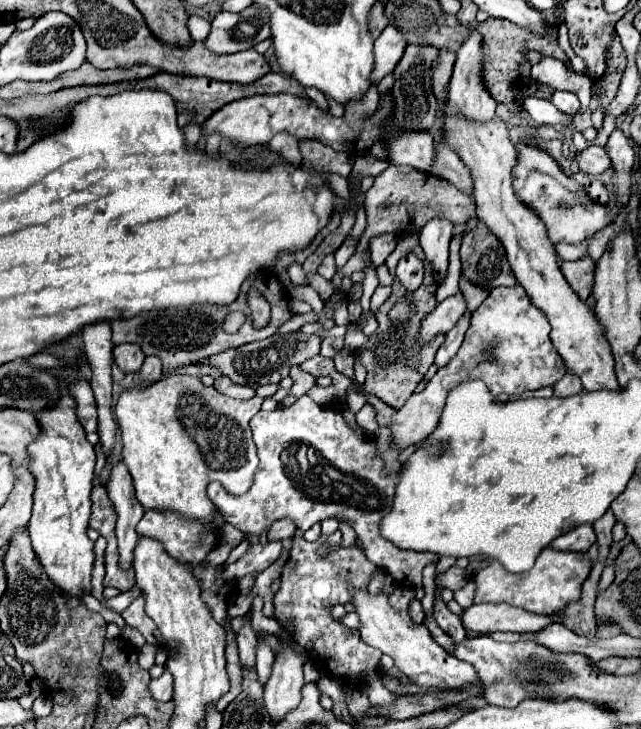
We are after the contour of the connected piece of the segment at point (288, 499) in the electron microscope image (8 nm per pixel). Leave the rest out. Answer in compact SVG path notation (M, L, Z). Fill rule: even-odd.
M303 395L287 409L275 409L273 413L259 411L251 419L251 429L259 455L251 489L237 497L229 495L217 481L207 487L209 499L227 523L243 533L263 535L273 521L283 517L289 517L303 531L315 521L321 523L329 517L349 521L365 557L379 569L387 569L395 581L405 581L407 587L411 587L411 577L421 577L421 571L429 563L439 561L433 553L401 551L379 535L377 525L389 511L387 503L393 501L397 473L383 475L383 461L377 457L375 443L359 437L345 423L339 409L319 407Z

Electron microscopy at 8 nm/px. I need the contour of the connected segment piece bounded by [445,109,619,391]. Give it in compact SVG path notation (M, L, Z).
M447 109L445 141L471 169L475 183L473 199L477 203L477 217L505 245L517 283L525 289L535 307L539 307L547 315L551 323L551 341L563 357L567 371L577 373L577 377L583 381L585 391L617 391L619 383L615 377L615 359L609 341L603 335L603 327L599 325L593 311L575 295L575 291L571 291L569 283L565 281L557 265L555 245L547 237L545 223L541 223L541 217L525 207L525 203L513 191L513 167L517 165L517 149L509 141L505 123L497 117L487 123L471 123L463 117L459 119L457 115L451 115L451 111Z

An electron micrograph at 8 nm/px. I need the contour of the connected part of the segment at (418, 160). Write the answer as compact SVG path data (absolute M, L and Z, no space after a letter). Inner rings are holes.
M389 133L389 163L411 165L417 171L429 171L435 155L433 133Z

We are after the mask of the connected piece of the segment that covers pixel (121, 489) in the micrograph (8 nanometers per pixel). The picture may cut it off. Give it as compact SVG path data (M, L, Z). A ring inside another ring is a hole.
M117 461L111 467L111 475L107 481L109 499L115 505L115 511L119 515L117 519L117 539L119 539L119 565L123 569L129 569L133 565L133 551L137 545L137 533L135 527L141 521L145 509L135 499L133 491L133 479L125 467L125 463Z

